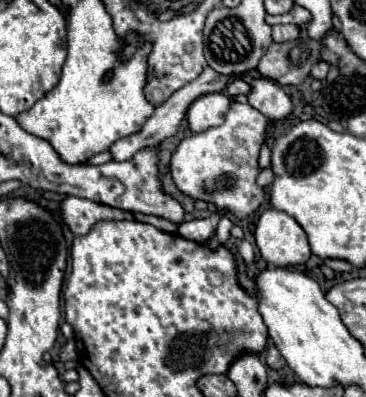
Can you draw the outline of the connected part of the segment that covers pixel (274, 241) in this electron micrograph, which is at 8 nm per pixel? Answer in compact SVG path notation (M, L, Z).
M277 209L261 213L255 227L255 243L261 257L275 267L295 267L311 257L303 227Z

